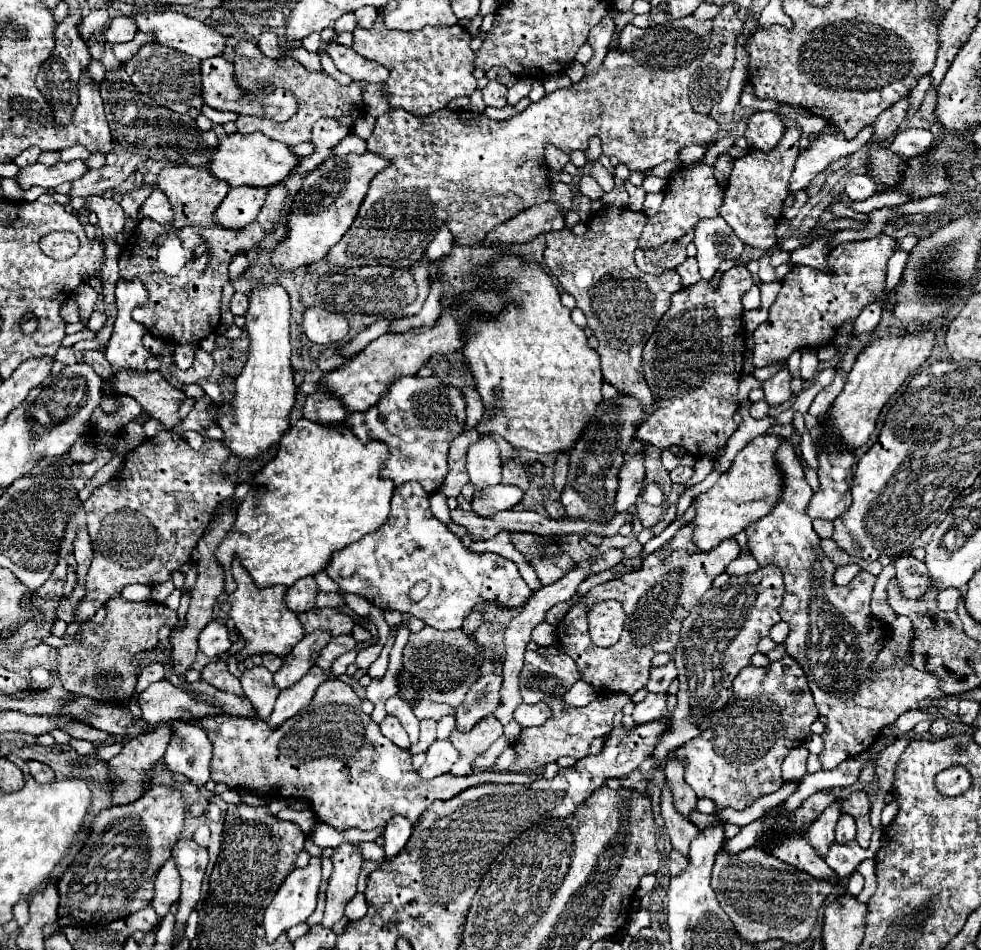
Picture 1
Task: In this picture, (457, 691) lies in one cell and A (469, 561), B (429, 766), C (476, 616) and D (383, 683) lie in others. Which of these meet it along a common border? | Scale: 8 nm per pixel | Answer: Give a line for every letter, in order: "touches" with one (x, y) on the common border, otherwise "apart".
A: touches (442, 630)
B: apart
C: touches (465, 632)
D: touches (403, 650)

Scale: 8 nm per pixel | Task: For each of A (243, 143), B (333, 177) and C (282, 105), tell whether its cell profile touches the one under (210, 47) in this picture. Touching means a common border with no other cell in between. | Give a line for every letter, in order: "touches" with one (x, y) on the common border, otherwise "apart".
A: apart
B: apart
C: touches (210, 57)

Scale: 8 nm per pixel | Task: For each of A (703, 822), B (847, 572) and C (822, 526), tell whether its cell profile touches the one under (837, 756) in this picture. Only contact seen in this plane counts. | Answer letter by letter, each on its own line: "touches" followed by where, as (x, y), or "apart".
A: apart
B: touches (846, 583)
C: touches (815, 530)

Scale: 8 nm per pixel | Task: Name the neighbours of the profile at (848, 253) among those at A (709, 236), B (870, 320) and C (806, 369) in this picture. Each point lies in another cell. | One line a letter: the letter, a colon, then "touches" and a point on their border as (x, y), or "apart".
A: apart
B: touches (870, 303)
C: touches (810, 350)

